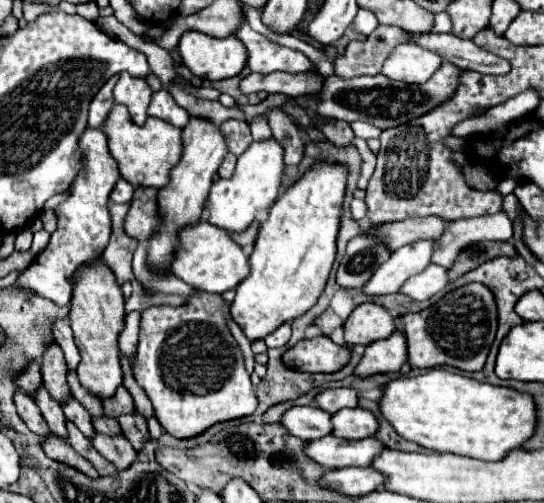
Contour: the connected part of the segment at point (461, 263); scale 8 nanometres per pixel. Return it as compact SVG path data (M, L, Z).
M483 241L483 243L469 245L459 253L455 263L449 267L447 277L449 277L449 281L455 281L457 277L465 275L467 271L479 267L481 263L495 259L495 257L501 257L501 255L505 255L505 257L517 255L513 243L509 243L509 241Z

